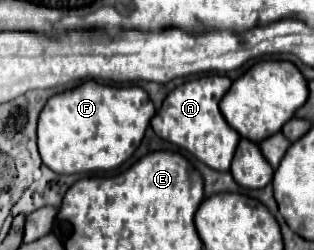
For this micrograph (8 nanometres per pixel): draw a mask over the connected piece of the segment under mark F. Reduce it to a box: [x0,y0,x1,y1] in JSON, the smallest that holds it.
[38,80,156,174]

